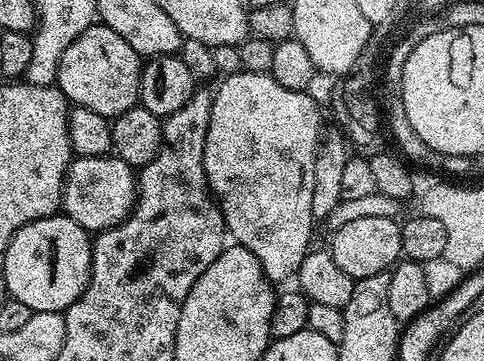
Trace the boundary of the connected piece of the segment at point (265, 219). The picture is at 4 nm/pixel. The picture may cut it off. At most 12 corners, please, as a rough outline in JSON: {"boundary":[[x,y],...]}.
{"boundary":[[243,69],[204,171],[268,281],[313,245],[322,106]]}

